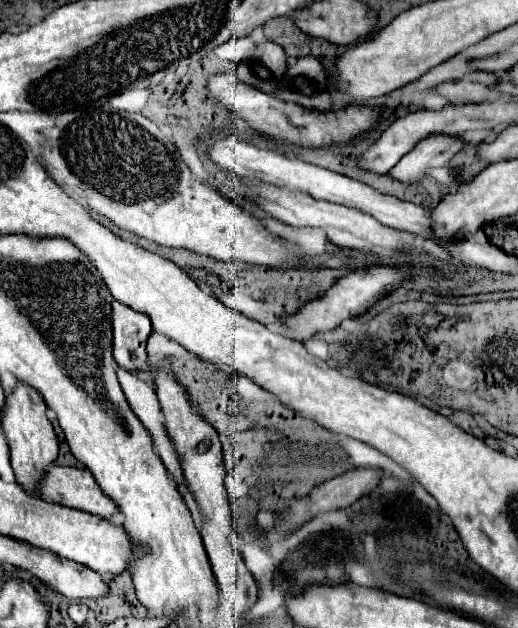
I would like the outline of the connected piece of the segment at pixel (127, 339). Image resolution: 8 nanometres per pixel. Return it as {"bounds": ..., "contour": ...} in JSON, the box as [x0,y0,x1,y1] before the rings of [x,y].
{"bounds":[113,302,151,370],"contour":[[[113,302],[113,356],[123,370],[141,370],[147,364],[145,342],[151,320],[133,308]]]}

